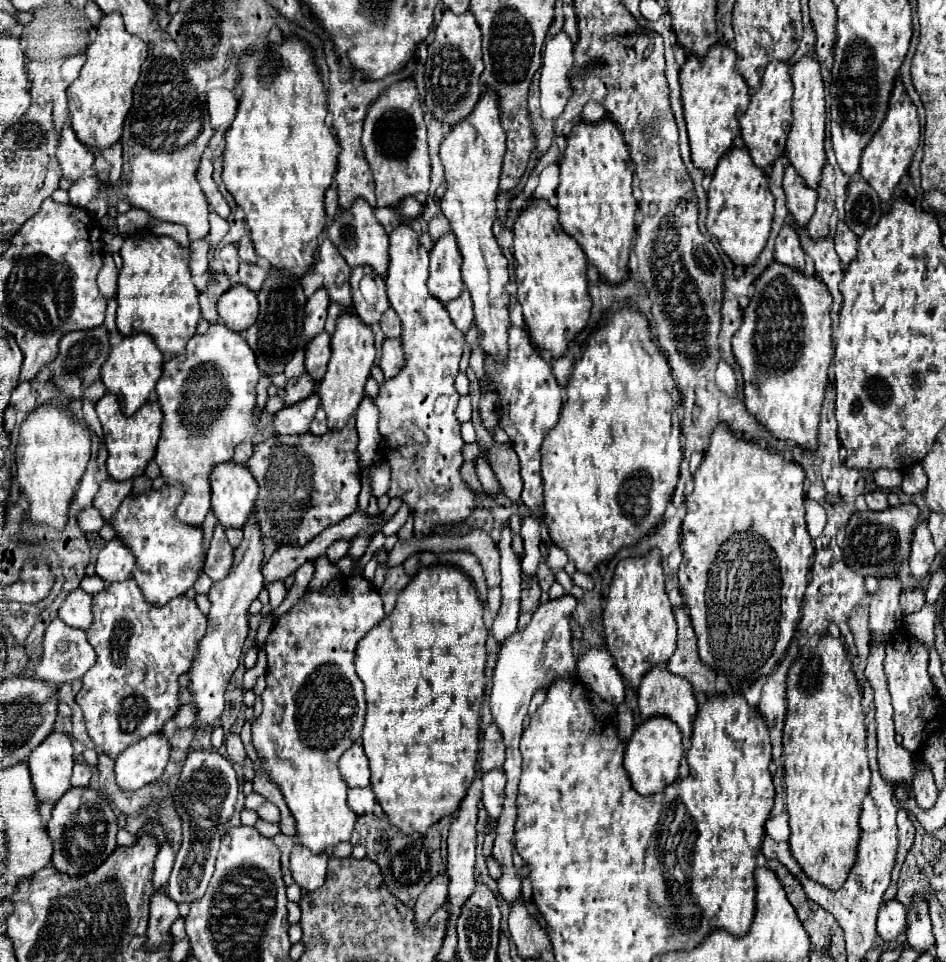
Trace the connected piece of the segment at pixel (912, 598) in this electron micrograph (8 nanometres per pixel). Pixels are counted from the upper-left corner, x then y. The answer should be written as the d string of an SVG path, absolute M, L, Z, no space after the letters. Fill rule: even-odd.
M916 588L916 590L906 590L900 596L900 608L904 614L908 612L918 612L924 606L924 590Z

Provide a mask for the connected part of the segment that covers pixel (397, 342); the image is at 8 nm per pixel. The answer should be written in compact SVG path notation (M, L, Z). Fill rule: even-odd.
M386 338L384 346L382 346L382 360L380 360L380 368L388 378L396 376L402 368L404 368L406 360L404 360L404 348L402 348L402 340L400 338Z

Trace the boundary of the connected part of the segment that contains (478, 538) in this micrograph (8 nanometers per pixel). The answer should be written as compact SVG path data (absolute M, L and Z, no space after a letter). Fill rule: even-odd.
M474 530L464 538L446 538L446 546L448 550L462 548L462 550L470 550L472 554L476 554L482 562L488 588L500 586L500 552L494 540L486 532Z

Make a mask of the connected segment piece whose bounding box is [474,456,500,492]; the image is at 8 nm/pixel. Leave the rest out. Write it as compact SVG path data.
M476 456L474 458L474 468L476 468L478 480L480 480L480 484L486 492L498 492L500 490L500 484L498 484L498 480L496 480L496 476L494 476L494 472L492 472L492 468L486 460Z

